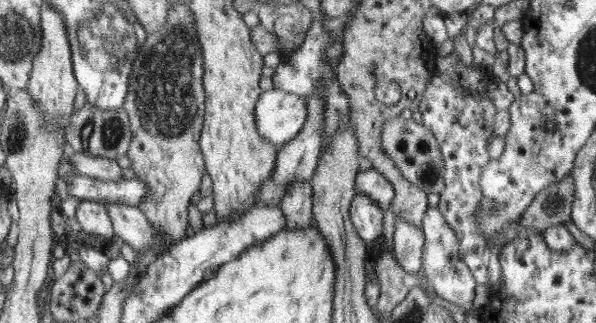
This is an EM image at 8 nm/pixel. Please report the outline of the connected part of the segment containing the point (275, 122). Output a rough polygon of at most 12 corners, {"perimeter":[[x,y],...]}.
{"perimeter":[[261,91],[258,134],[279,149],[307,122],[307,103]]}

